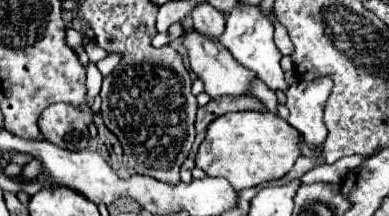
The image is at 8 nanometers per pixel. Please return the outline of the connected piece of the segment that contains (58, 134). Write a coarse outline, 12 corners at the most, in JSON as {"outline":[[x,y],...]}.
{"outline":[[52,104],[40,114],[44,138],[66,150],[88,144],[90,106]]}

